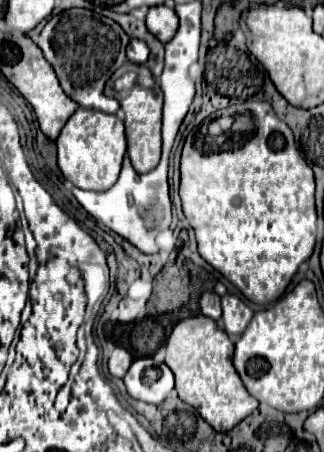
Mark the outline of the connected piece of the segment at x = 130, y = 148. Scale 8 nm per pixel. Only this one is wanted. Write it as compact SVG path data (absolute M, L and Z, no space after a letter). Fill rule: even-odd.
M124 64L120 66L110 80L106 82L106 96L112 96L120 102L126 118L124 118L127 140L127 155L132 160L136 172L154 170L160 162L162 138L160 138L160 118L162 118L162 92L152 76L152 72L144 64Z

